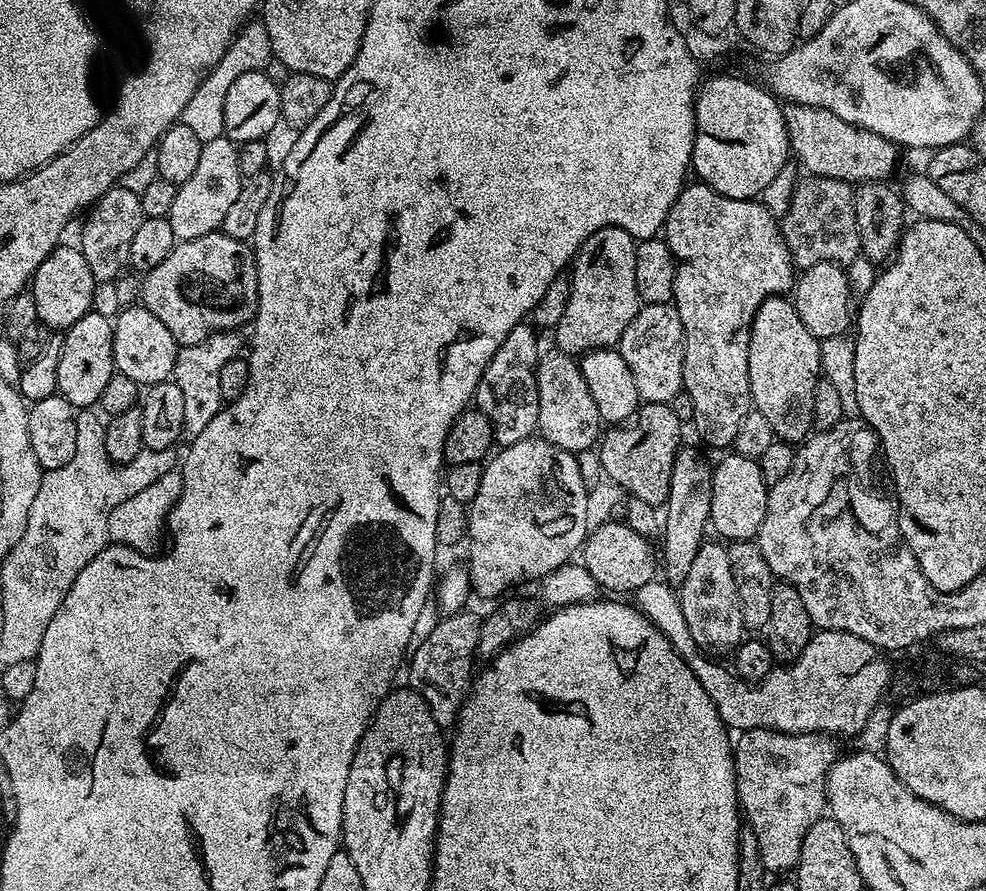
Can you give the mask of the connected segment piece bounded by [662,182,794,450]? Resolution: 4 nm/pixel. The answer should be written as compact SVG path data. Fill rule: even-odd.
M692 183L678 194L664 223L662 236L670 246L672 257L676 259L672 300L678 310L678 318L682 318L683 391L688 392L694 401L694 427L710 447L728 450L735 445L743 420L754 408L748 365L748 333L752 319L762 302L772 296L784 296L793 287L794 265L784 235L780 233L777 217L772 216L759 199L726 198L707 184Z

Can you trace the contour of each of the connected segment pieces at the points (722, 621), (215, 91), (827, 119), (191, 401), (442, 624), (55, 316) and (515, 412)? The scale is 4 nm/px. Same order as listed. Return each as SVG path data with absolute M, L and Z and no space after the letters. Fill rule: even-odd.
M704 542L697 550L690 574L678 589L683 615L690 626L694 642L701 649L729 648L735 649L745 639L746 629L742 610L738 602L738 590L734 586L734 574L730 570L730 558L723 543Z
M263 22L252 23L245 23L241 27L236 37L233 38L232 45L226 50L226 54L222 54L220 61L204 77L204 83L198 86L194 98L186 102L182 123L190 126L190 130L194 130L194 134L198 134L200 140L206 141L224 135L226 90L234 86L234 78L242 78L242 74L247 72L259 72L269 60L273 59L270 34L266 34L266 26Z
M788 104L784 108L784 124L788 128L791 155L797 156L795 159L805 173L845 180L848 184L859 186L887 181L888 175L896 168L897 145L870 130L838 118L838 114L830 110L805 104Z
M234 330L215 332L208 335L204 342L181 345L177 349L175 370L172 380L180 388L184 397L183 435L187 439L196 438L206 430L212 418L216 417L224 405L219 389L222 367L237 359L243 351L241 333Z
M459 611L451 618L441 619L436 628L430 630L430 638L426 638L418 650L411 652L407 661L407 683L424 699L426 706L430 706L430 714L441 730L451 729L455 725L474 680L472 663L478 660L476 647L482 620L470 611Z
M57 246L45 258L42 266L36 268L30 281L34 306L38 306L38 321L48 330L66 330L74 326L78 318L93 311L92 299L97 286L94 274L90 274L90 266L86 266L86 258L80 253L79 247L64 247Z
M521 322L506 334L506 342L498 346L494 358L486 366L476 387L475 407L486 418L494 430L496 444L509 448L523 440L533 439L540 419L538 418L538 378L536 369L540 366L542 347L537 329L531 323Z

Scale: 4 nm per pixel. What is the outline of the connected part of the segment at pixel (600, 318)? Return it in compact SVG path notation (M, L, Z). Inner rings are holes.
M603 228L590 238L576 254L574 263L570 268L572 289L570 302L566 302L566 314L562 314L562 322L554 330L556 336L555 347L559 351L569 354L583 354L593 352L596 348L610 348L619 345L622 334L630 322L638 315L642 301L636 285L636 245L638 241L630 235L625 228Z

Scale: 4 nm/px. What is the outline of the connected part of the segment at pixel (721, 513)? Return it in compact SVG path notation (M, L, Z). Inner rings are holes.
M724 454L714 464L713 498L710 503L710 528L716 531L721 541L735 542L752 540L760 532L762 518L766 518L769 484L762 478L759 463L750 457L739 454Z

